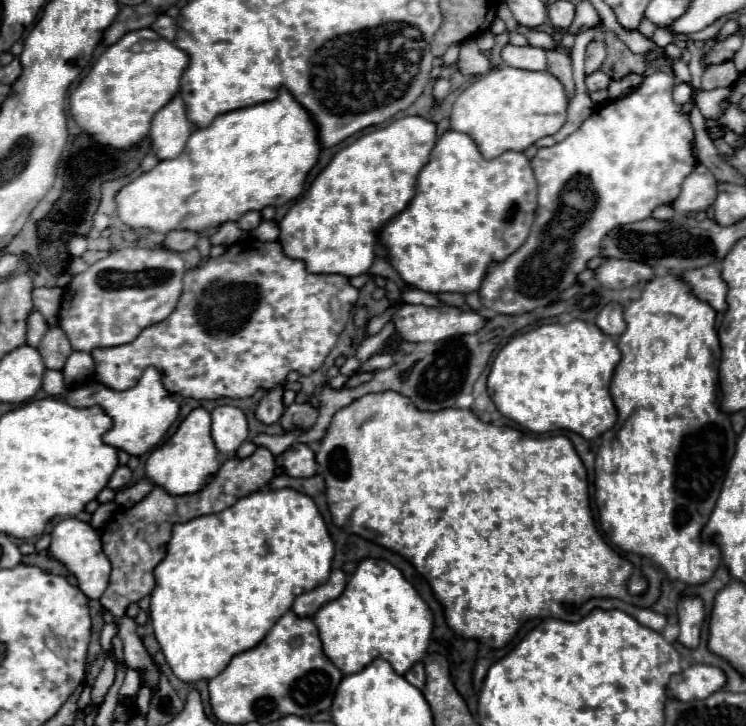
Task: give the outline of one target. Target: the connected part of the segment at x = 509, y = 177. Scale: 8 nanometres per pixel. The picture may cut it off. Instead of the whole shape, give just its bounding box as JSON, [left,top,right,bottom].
[381,132,536,292]

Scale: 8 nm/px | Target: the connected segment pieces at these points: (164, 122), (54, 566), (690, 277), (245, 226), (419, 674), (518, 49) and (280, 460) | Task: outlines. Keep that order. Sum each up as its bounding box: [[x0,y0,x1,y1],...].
[[150,96,192,160],[24,550,76,584],[680,264,728,312],[238,212,262,232],[404,662,426,690],[502,42,546,70],[276,444,316,478]]

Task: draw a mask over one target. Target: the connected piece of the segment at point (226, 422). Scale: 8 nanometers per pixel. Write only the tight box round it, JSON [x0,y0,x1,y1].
[212,406,248,458]

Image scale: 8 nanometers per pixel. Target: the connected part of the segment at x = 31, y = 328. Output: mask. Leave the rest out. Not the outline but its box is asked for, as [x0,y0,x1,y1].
[26,310,46,348]

